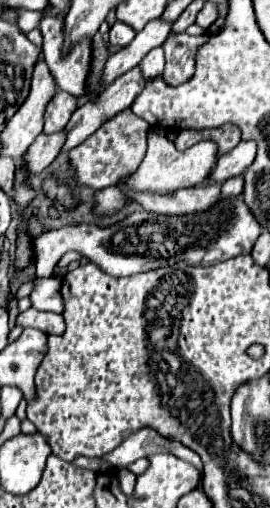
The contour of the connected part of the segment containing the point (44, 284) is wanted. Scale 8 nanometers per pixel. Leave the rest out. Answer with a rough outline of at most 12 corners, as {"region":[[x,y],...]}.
{"region":[[35,278],[37,310],[63,312],[59,278]]}

